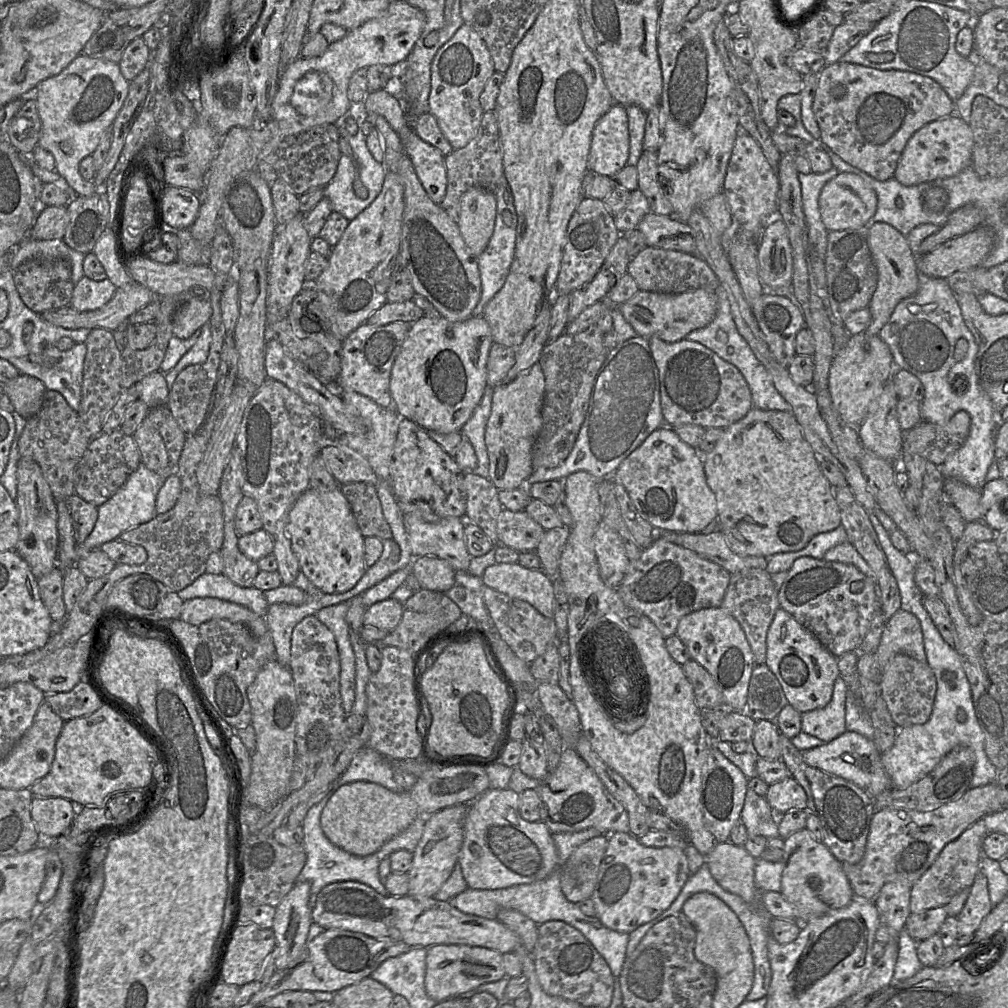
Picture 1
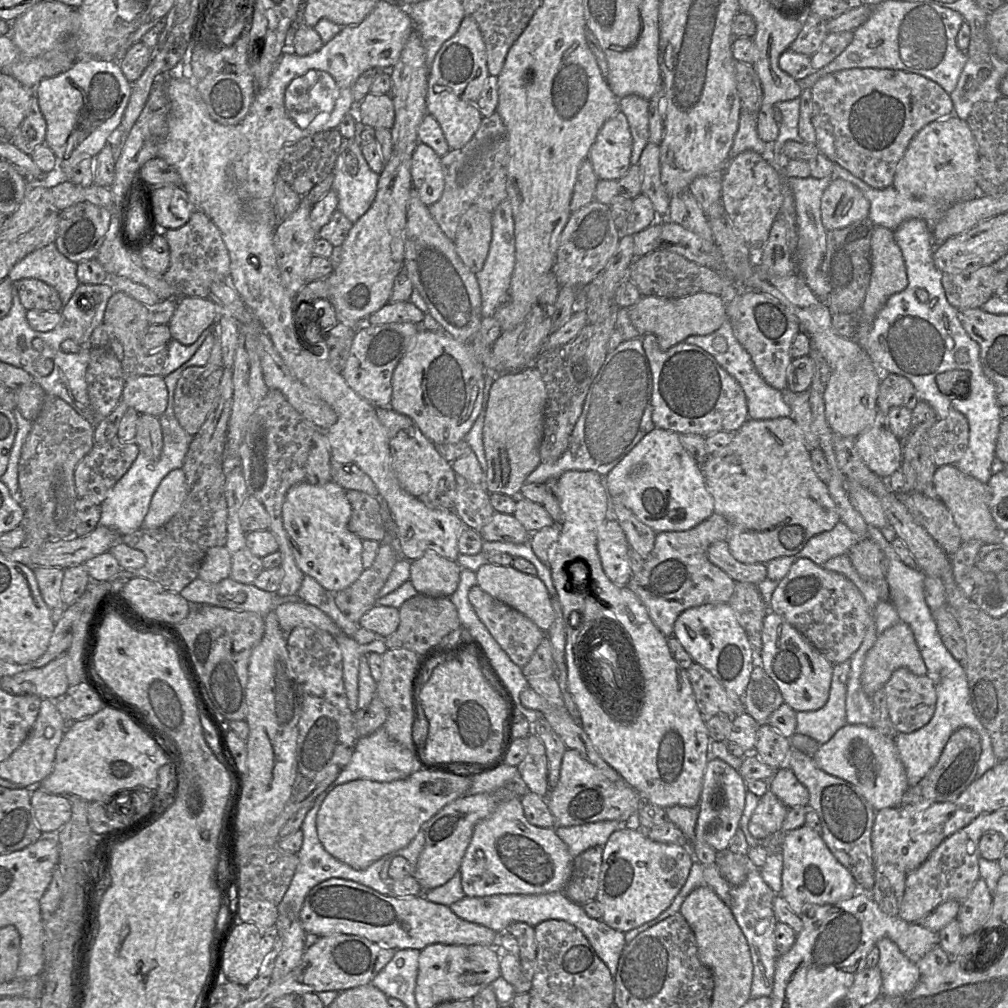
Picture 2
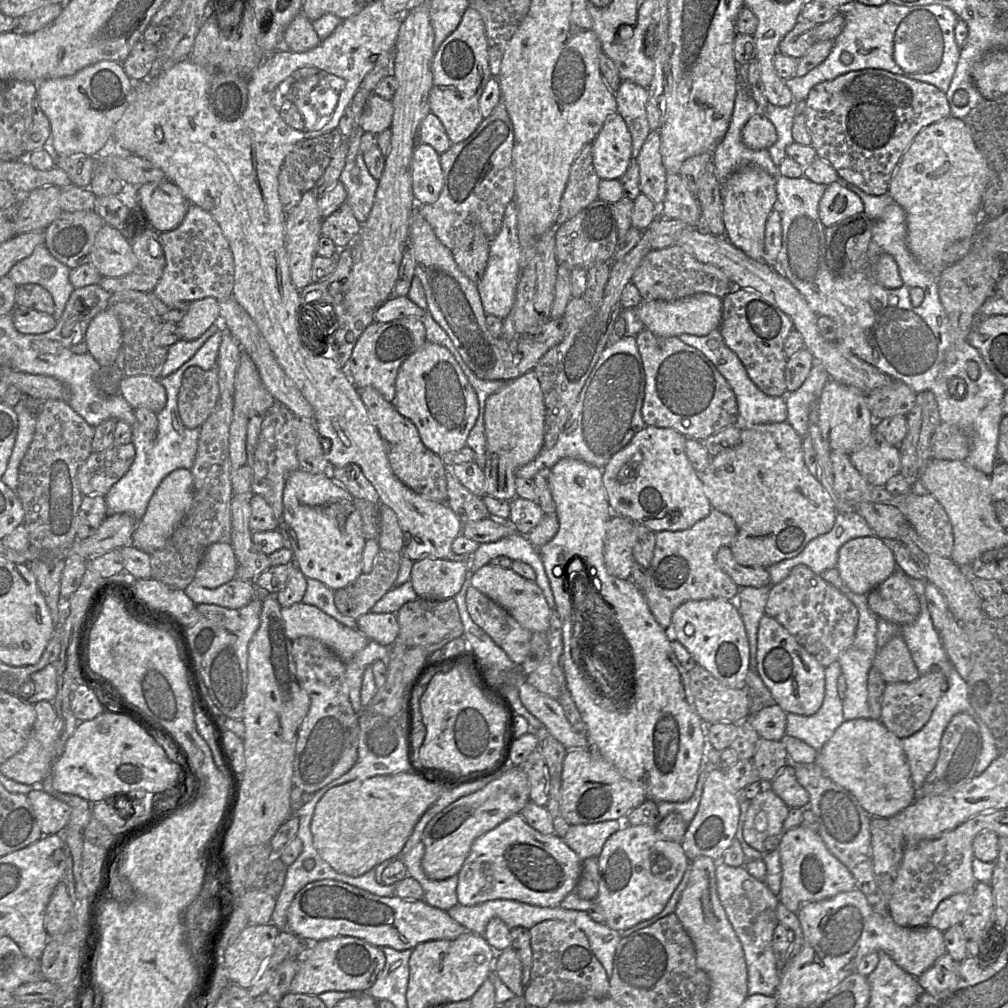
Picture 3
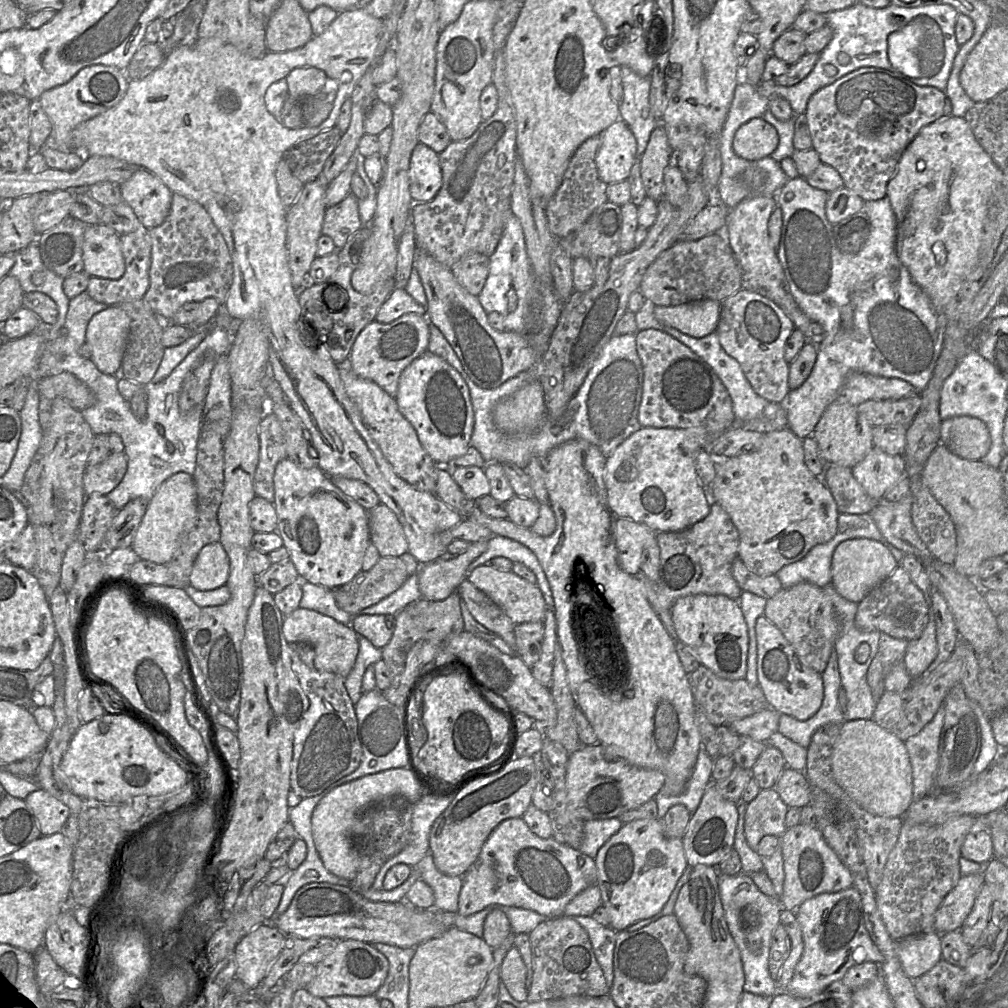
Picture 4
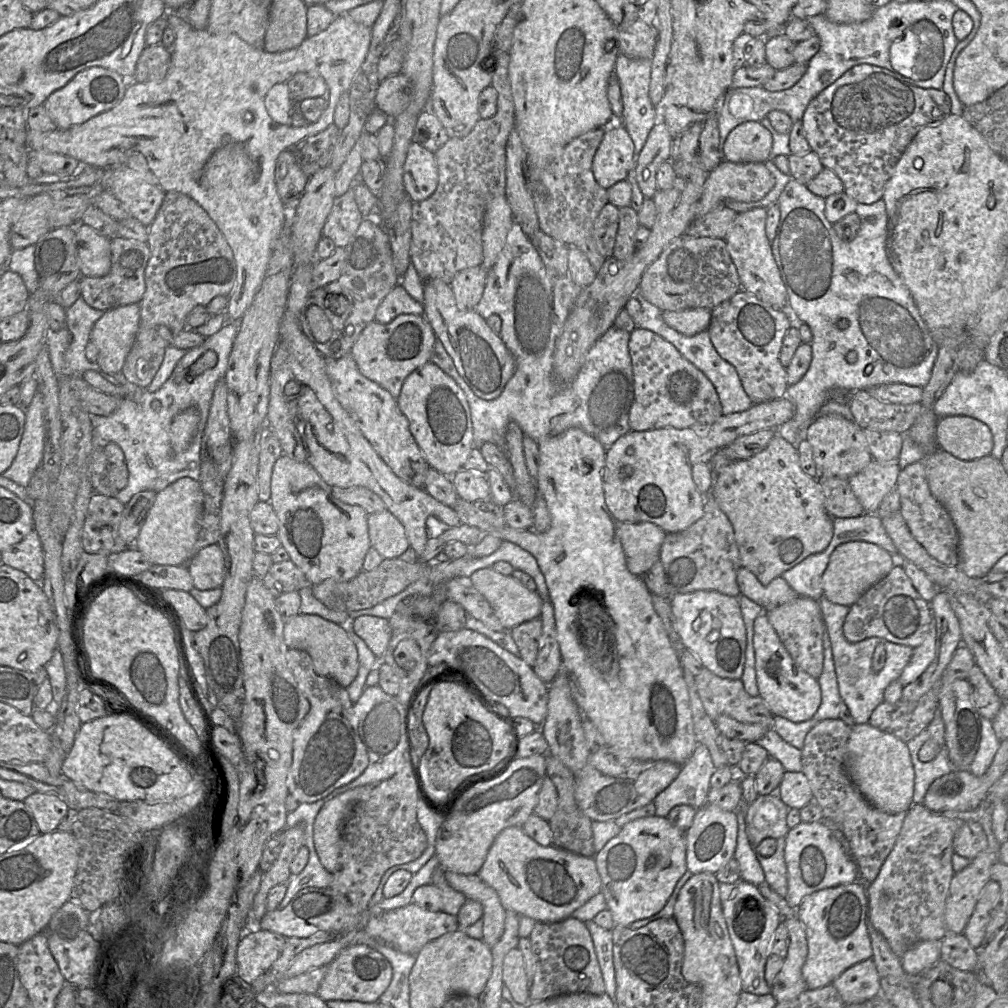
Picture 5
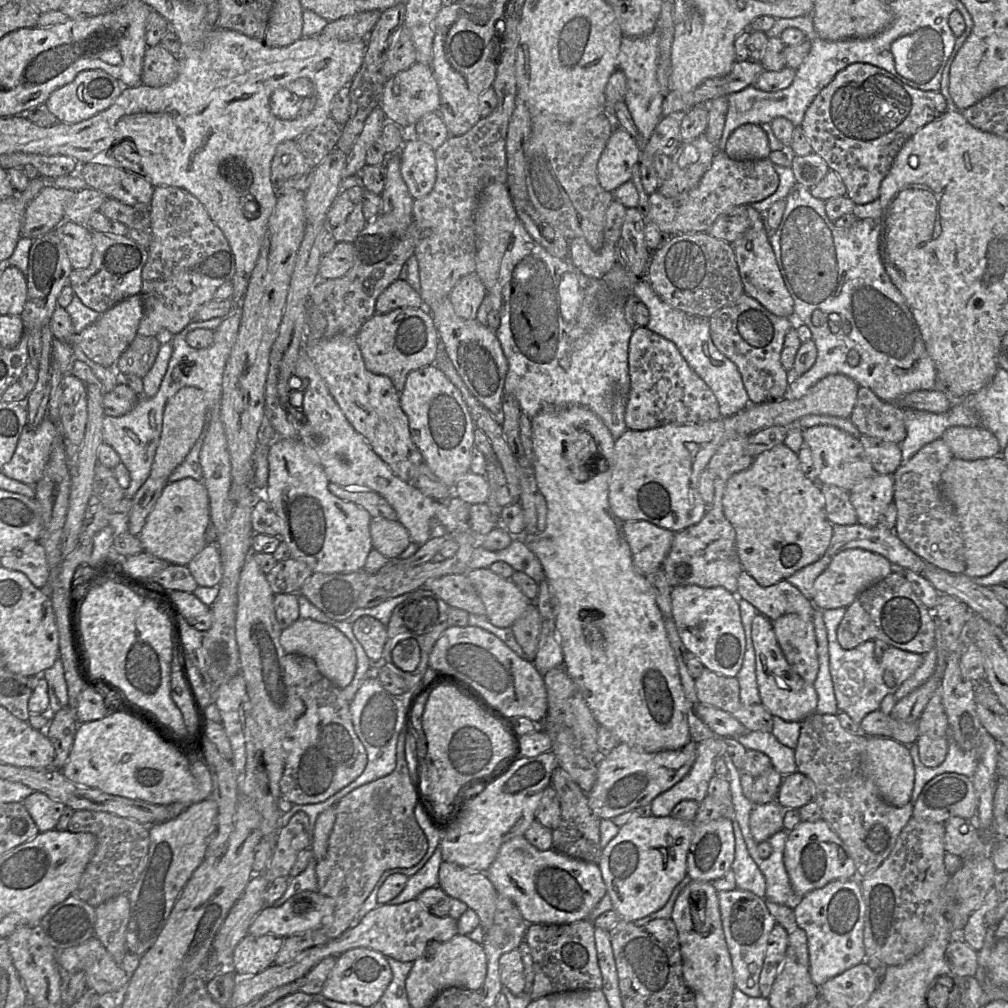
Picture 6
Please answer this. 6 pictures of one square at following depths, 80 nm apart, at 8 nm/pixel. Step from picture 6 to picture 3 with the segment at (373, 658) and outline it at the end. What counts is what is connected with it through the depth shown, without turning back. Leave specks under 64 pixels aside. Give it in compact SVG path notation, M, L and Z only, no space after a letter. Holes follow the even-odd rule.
M368 612L356 619L356 629L370 641L390 647L398 636L399 623L395 613Z

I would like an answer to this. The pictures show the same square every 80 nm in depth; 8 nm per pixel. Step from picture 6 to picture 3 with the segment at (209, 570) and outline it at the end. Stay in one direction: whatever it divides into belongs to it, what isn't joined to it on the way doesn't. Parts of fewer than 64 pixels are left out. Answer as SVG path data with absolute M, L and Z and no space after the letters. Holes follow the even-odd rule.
M216 542L205 550L193 582L216 589L236 578L237 560L230 543Z

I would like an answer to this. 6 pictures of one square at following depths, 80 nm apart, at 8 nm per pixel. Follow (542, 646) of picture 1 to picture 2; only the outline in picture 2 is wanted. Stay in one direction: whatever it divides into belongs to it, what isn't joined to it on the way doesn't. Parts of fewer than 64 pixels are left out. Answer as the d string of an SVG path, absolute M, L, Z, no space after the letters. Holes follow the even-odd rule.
M479 586L469 590L468 599L480 621L511 661L521 668L525 666L546 633L524 614L493 598Z

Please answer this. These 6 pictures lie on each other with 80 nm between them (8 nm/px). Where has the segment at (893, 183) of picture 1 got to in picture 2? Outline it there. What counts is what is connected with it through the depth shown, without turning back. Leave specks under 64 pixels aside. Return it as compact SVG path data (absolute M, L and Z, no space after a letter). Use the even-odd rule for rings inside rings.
M832 163L832 176L850 182L870 203L868 218L875 226L897 229L908 219L922 219L935 224L946 212L943 202L915 199L901 195L893 186L875 189L836 163Z

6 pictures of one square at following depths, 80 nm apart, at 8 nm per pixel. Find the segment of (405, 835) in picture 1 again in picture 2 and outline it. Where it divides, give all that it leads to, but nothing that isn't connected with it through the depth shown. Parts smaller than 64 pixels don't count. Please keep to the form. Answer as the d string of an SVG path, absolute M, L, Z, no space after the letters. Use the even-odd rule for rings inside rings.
M325 790L318 797L316 797L311 809L306 814L306 817L302 823L301 831L303 832L303 844L301 849L297 853L299 863L289 885L289 888L287 889L281 902L277 905L279 915L287 915L289 918L299 918L299 912L309 891L319 883L331 878L350 880L367 886L385 896L392 895L389 884L384 882L380 877L380 873L382 870L381 868L385 863L385 856L383 856L364 870L355 870L329 854L319 841L316 829L317 813L321 804L331 791L332 790Z

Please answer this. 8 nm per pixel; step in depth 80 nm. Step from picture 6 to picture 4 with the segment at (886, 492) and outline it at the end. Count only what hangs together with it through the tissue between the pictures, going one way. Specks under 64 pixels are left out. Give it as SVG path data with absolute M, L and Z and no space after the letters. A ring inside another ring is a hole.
M873 448L852 468L852 474L868 496L880 501L885 493L906 475L902 455L889 455Z

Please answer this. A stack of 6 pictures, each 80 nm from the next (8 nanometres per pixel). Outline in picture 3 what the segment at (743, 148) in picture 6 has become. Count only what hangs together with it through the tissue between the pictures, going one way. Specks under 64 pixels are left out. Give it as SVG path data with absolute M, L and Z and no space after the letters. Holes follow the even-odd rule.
M759 110L744 125L741 139L752 150L769 149L777 141L776 128L764 111Z

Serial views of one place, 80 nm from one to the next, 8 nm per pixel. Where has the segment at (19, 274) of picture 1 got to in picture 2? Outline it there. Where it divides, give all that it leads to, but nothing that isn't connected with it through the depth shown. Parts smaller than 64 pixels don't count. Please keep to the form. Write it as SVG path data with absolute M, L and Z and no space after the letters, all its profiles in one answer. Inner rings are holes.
M25 278L13 283L24 308L60 312L63 308L57 290L35 278Z

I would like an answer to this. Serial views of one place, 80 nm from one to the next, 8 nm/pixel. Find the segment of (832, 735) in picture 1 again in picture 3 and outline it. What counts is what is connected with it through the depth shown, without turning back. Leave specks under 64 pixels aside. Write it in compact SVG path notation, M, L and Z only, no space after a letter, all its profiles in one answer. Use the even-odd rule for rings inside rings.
M838 661L825 668L825 697L820 709L811 716L787 713L787 736L799 739L815 750L829 741L835 730L845 721L843 700L838 694L838 678L841 666Z

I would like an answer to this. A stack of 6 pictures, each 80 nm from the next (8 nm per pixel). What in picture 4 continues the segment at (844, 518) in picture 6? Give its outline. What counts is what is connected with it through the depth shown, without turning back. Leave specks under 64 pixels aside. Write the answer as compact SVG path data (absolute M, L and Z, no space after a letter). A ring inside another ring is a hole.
M829 464L822 474L822 480L831 492L840 514L866 514L881 501L875 501L866 494L852 474L852 468Z

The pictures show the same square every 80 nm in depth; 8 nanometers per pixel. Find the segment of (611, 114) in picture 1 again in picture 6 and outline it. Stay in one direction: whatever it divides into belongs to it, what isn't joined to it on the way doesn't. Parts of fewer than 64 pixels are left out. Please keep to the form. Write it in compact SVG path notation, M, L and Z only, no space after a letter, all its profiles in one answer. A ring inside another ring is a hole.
M624 129L612 132L597 163L600 186L613 193L631 180L632 168L639 164L641 149L637 141Z

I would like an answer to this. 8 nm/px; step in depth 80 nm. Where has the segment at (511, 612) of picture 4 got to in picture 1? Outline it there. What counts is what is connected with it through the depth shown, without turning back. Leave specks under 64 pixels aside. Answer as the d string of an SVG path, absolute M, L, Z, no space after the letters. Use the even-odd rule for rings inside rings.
M496 563L481 575L485 586L511 598L525 601L548 618L554 616L554 589L542 569L528 569L517 563Z

